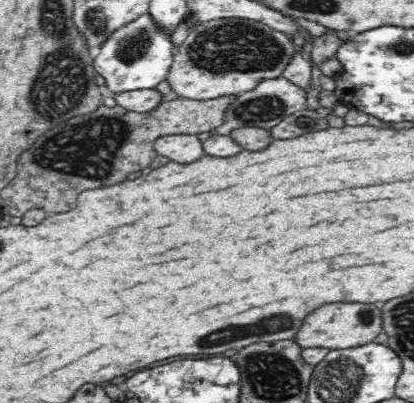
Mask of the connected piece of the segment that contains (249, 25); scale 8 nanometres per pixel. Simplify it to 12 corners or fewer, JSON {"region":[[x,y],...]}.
{"region":[[256,20],[194,27],[173,53],[172,96],[252,91],[296,54]]}

